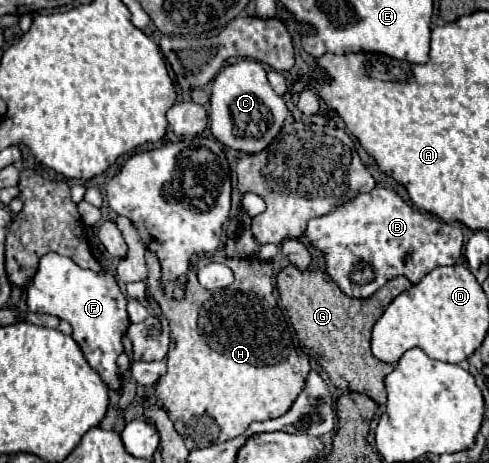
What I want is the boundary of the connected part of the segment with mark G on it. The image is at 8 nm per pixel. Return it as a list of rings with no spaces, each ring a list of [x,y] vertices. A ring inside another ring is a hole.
[[[286,266],[276,276],[276,288],[280,300],[290,316],[290,322],[296,330],[300,344],[306,348],[306,354],[326,370],[330,380],[350,392],[360,392],[370,396],[376,404],[386,404],[386,386],[384,378],[394,370],[392,364],[380,362],[370,352],[370,334],[376,320],[384,314],[386,306],[412,284],[408,278],[392,278],[384,288],[380,288],[368,300],[348,298],[324,272],[300,272],[296,266]]]

